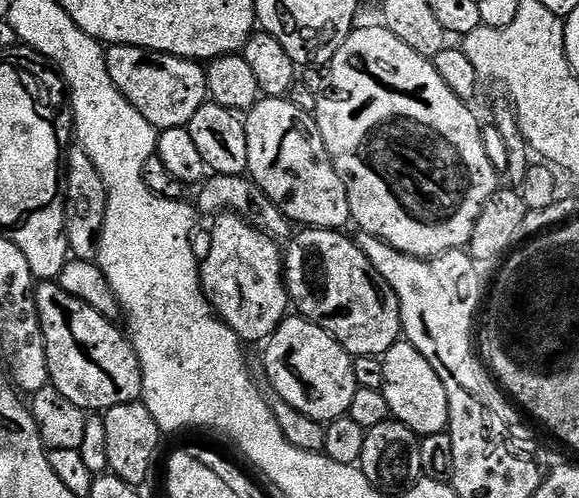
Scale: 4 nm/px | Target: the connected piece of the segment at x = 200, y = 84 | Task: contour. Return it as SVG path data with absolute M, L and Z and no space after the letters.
M120 43L108 46L106 52L107 68L109 77L113 77L113 85L117 85L129 105L133 105L133 109L137 109L137 113L141 113L141 117L145 117L145 121L149 121L149 125L153 125L156 132L187 127L197 109L201 109L203 103L208 102L207 72L202 62L182 59L164 51L150 51L144 47L130 47Z

